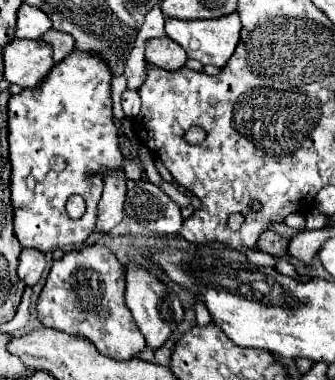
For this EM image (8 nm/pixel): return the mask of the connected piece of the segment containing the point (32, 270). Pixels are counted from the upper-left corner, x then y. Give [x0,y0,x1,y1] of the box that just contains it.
[17,248,45,286]

